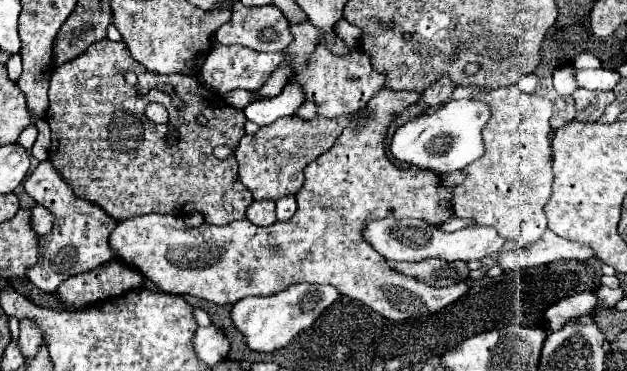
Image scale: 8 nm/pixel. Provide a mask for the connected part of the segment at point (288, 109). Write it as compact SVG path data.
M288 83L286 91L282 91L278 97L272 99L262 99L262 101L254 101L250 103L244 113L248 117L248 121L256 123L256 125L270 125L280 117L286 115L294 115L296 109L304 103L304 93L298 85Z

